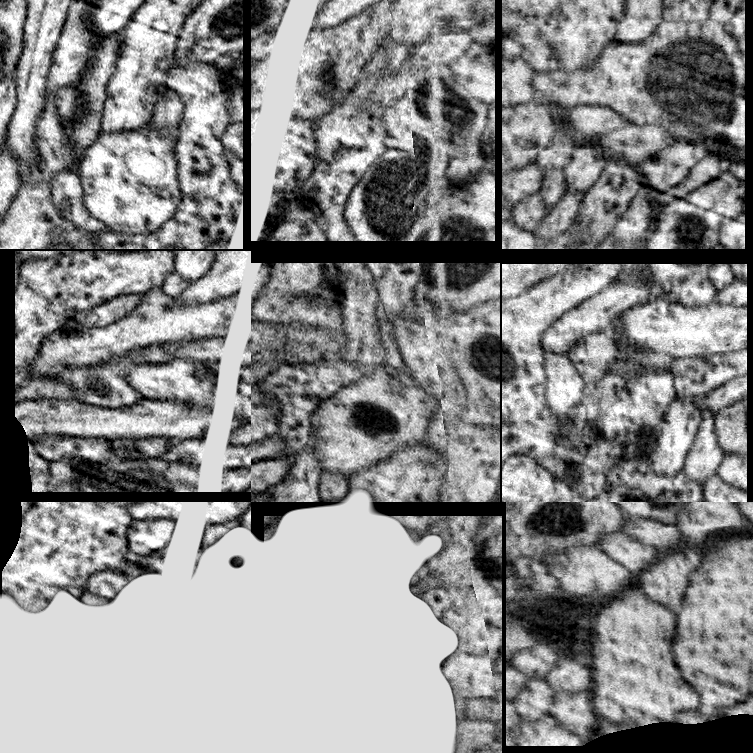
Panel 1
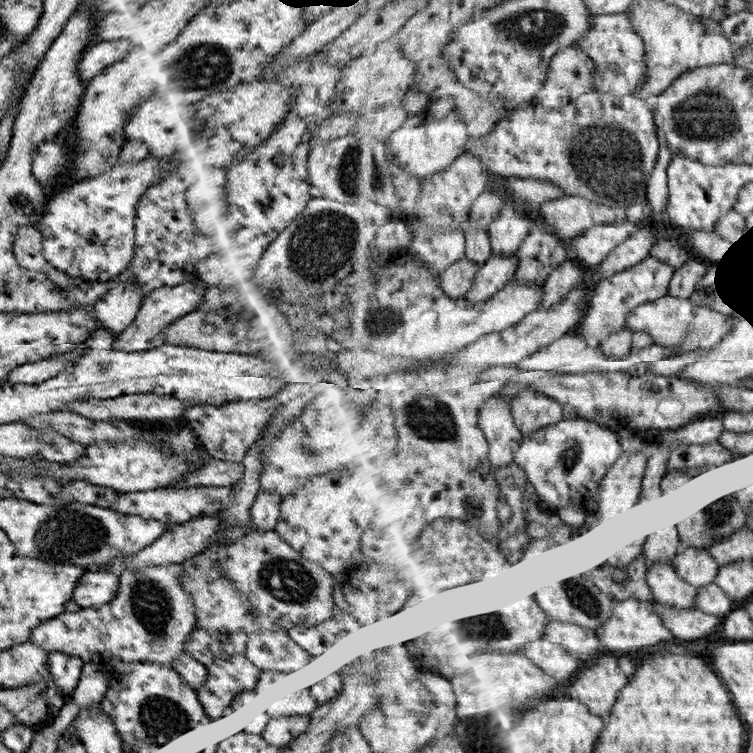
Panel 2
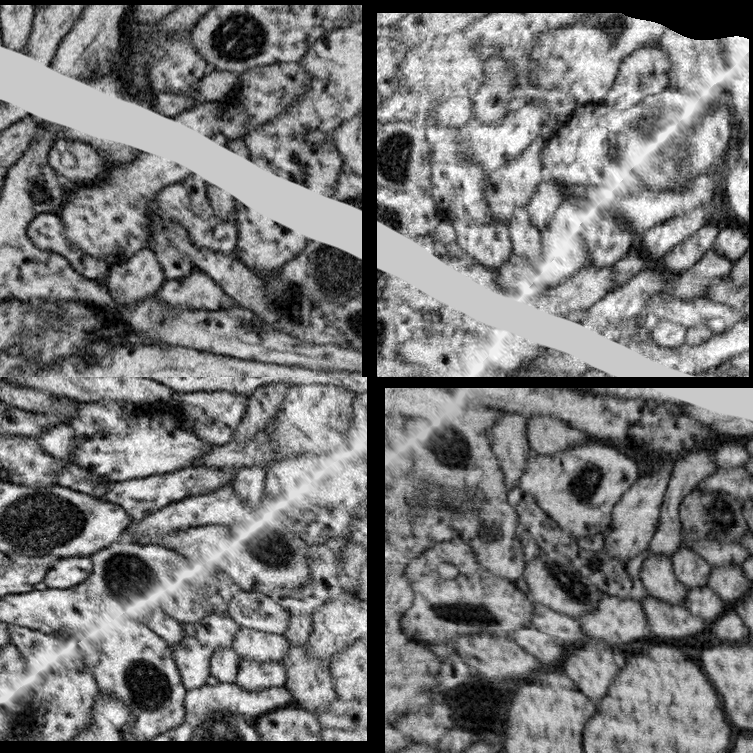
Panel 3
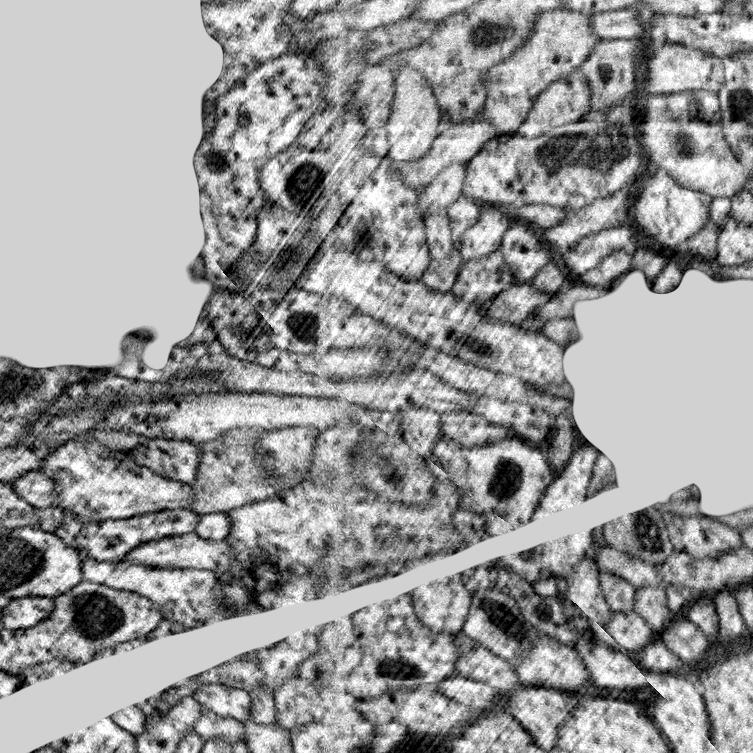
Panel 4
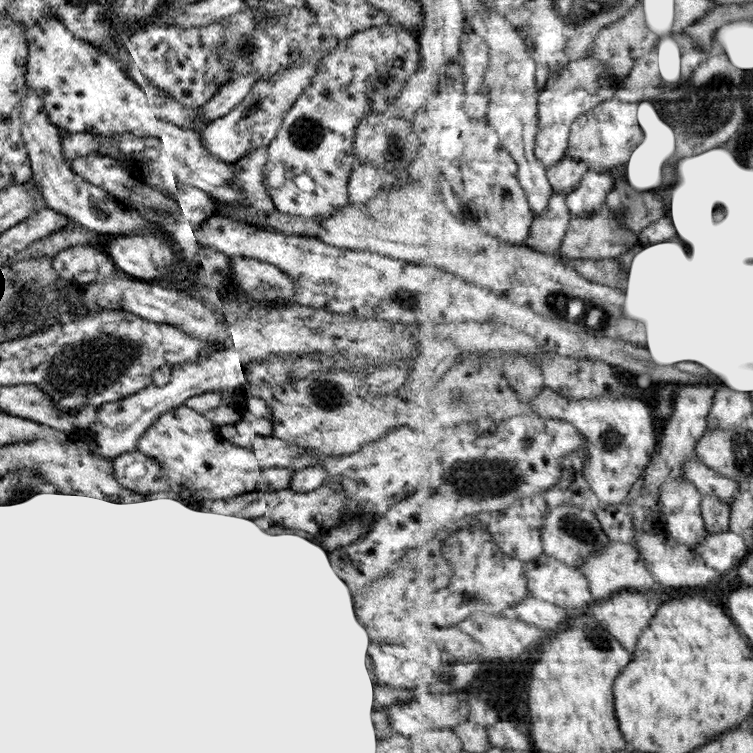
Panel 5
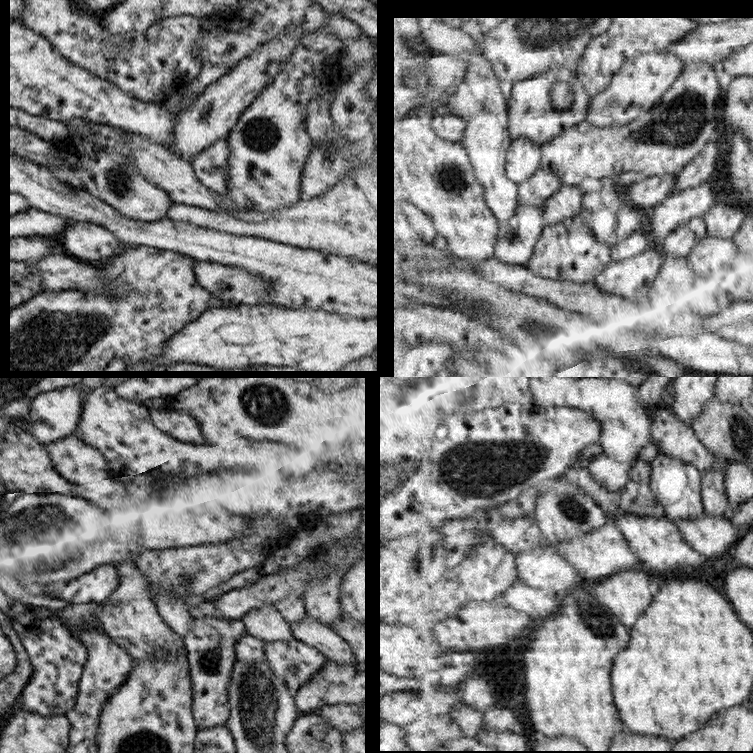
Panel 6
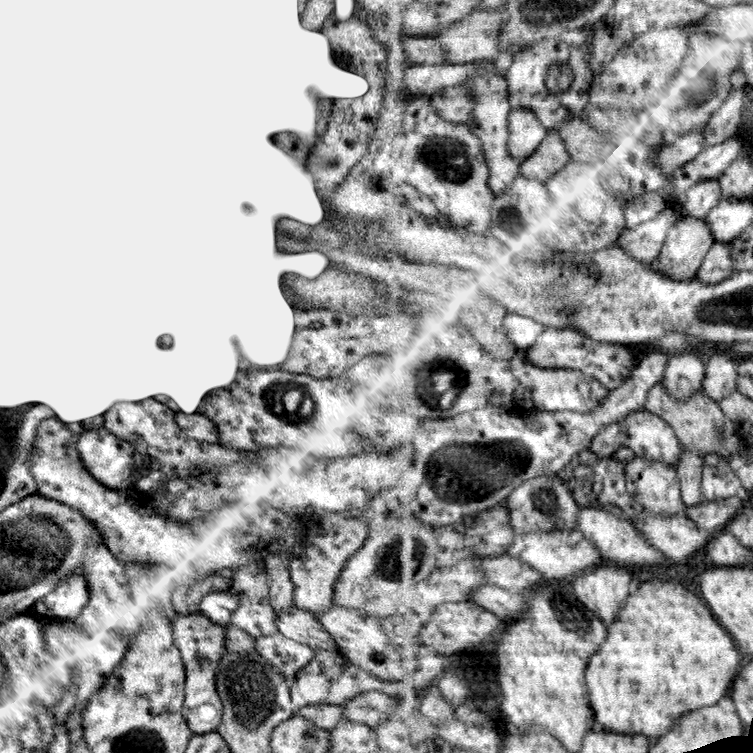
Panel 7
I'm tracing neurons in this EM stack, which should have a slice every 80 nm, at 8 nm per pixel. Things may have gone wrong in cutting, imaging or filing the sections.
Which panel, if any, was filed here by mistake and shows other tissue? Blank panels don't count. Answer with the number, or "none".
none

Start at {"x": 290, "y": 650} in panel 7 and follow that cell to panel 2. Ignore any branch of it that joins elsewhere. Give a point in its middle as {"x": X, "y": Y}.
{"x": 280, "y": 731}

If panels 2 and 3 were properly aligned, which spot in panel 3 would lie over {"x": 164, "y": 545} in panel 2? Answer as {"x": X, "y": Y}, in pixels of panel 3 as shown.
{"x": 145, "y": 530}

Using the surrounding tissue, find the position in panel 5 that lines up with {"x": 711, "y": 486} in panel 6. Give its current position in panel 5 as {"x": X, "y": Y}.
{"x": 710, "y": 500}

